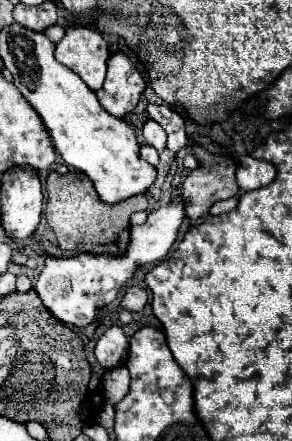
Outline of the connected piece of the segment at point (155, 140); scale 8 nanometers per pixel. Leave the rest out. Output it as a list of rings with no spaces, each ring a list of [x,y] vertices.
[[[144,120],[142,124],[142,134],[146,138],[148,144],[152,144],[158,152],[162,152],[166,148],[166,132],[162,130],[162,126],[154,120]]]

